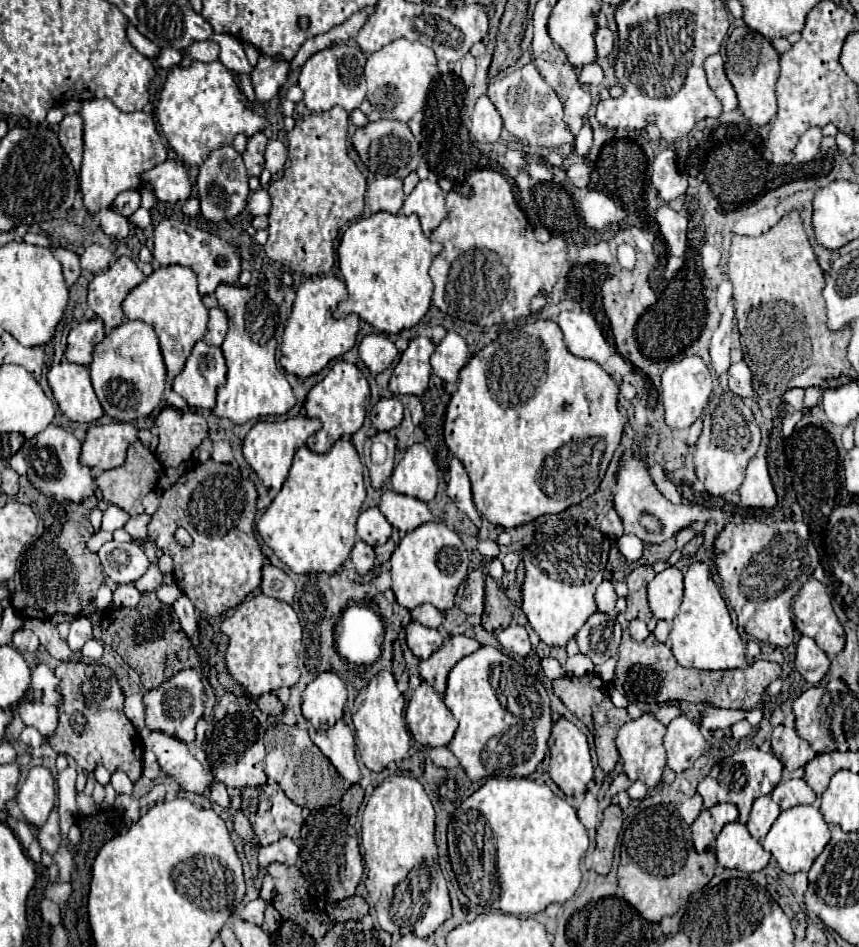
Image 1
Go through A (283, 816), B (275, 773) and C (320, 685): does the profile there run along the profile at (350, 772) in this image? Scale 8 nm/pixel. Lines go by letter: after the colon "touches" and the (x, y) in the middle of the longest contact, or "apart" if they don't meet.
A: apart
B: touches (329, 761)
C: touches (330, 726)

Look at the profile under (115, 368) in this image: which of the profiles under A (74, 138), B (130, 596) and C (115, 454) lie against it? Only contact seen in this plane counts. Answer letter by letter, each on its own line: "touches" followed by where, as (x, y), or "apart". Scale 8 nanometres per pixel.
A: apart
B: apart
C: touches (124, 421)

